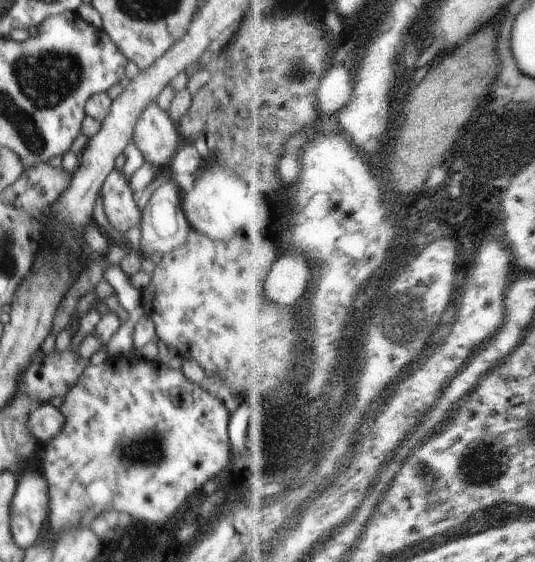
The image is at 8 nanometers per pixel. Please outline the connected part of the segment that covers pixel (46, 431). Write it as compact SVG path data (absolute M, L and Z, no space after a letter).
M52 404L37 405L28 414L28 430L40 442L50 442L60 434L64 426L64 415Z

